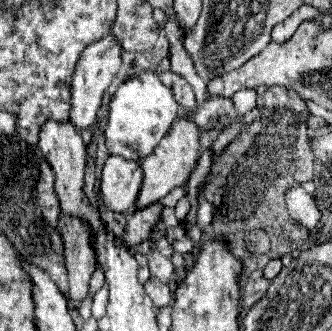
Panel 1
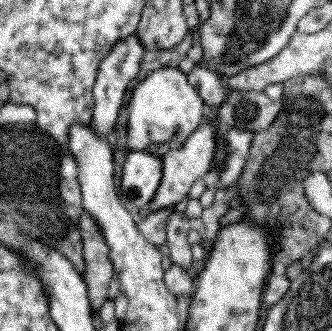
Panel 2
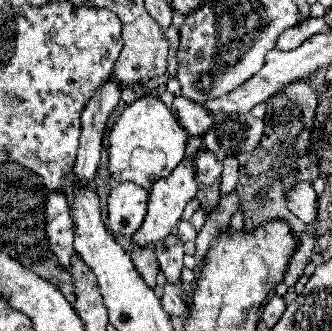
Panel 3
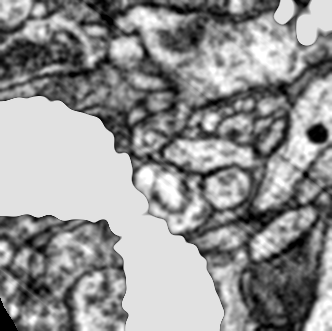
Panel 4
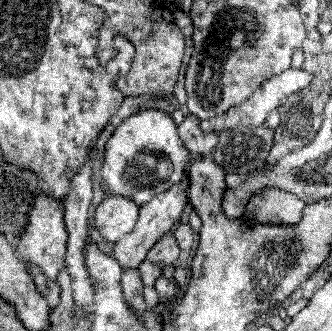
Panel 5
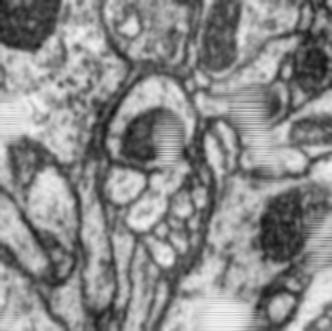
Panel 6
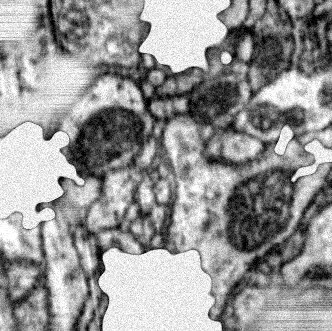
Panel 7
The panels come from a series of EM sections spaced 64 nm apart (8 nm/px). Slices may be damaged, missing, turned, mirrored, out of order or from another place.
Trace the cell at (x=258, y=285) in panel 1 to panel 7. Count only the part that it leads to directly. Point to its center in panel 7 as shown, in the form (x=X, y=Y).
(x=251, y=303)

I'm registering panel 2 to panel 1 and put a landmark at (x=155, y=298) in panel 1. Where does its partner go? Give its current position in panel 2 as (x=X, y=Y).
(x=177, y=290)

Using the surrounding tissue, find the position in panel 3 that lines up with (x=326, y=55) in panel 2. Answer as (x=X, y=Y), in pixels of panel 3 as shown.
(x=308, y=71)

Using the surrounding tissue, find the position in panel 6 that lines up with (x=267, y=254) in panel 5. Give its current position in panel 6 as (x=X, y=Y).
(x=281, y=213)

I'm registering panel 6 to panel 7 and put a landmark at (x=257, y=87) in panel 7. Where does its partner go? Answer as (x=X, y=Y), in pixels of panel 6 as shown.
(x=300, y=97)

